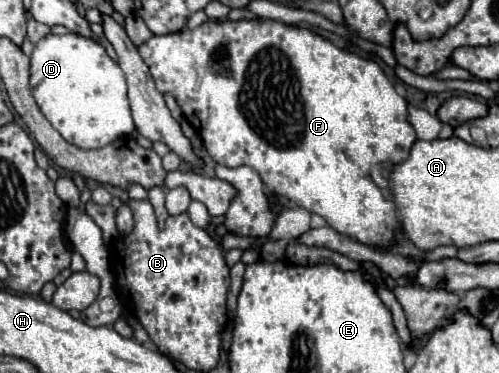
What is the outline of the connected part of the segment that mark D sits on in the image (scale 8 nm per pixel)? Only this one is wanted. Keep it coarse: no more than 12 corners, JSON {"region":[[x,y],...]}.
{"region":[[48,33],[30,87],[80,149],[134,133],[126,77],[94,39]]}

